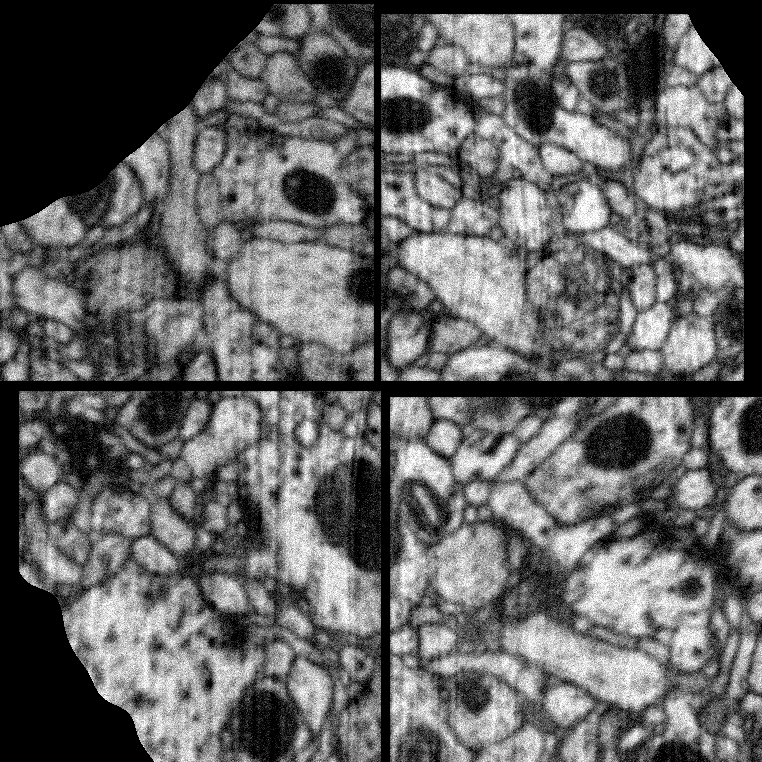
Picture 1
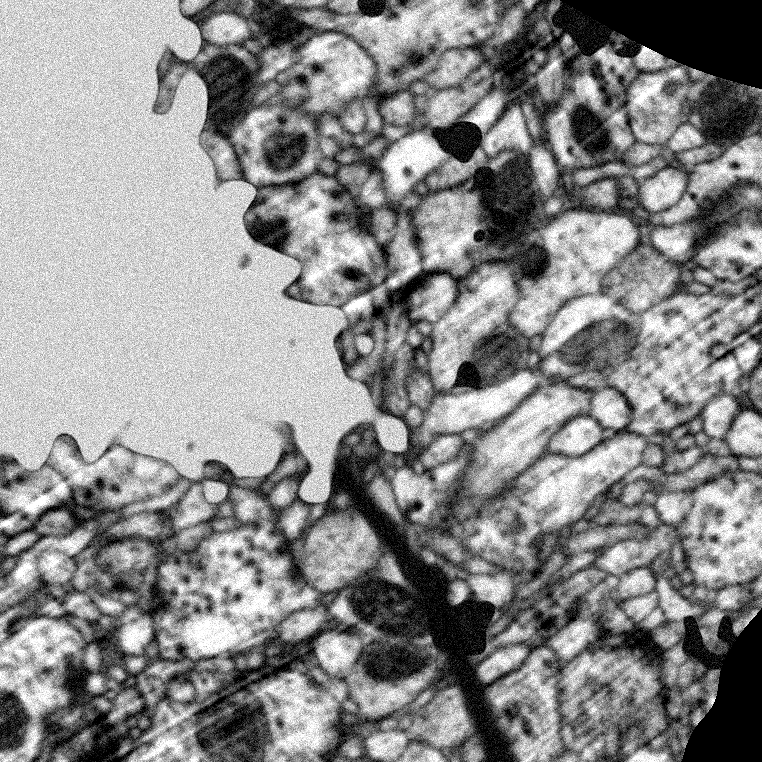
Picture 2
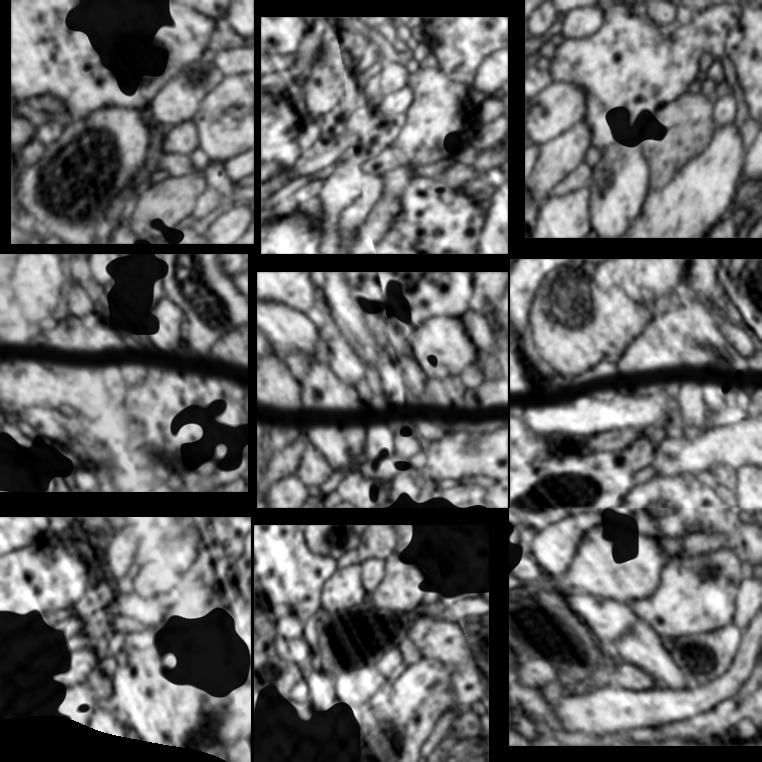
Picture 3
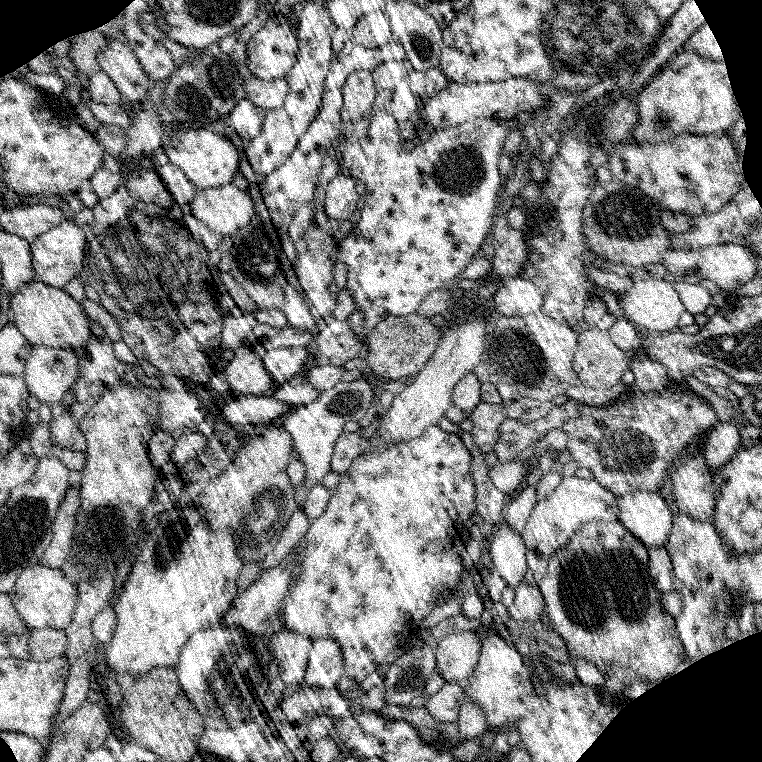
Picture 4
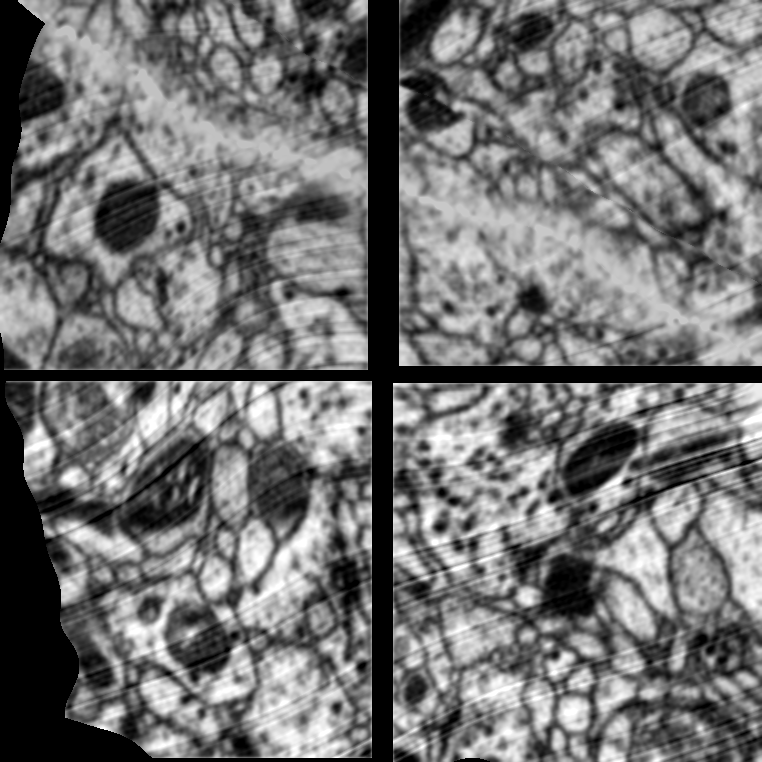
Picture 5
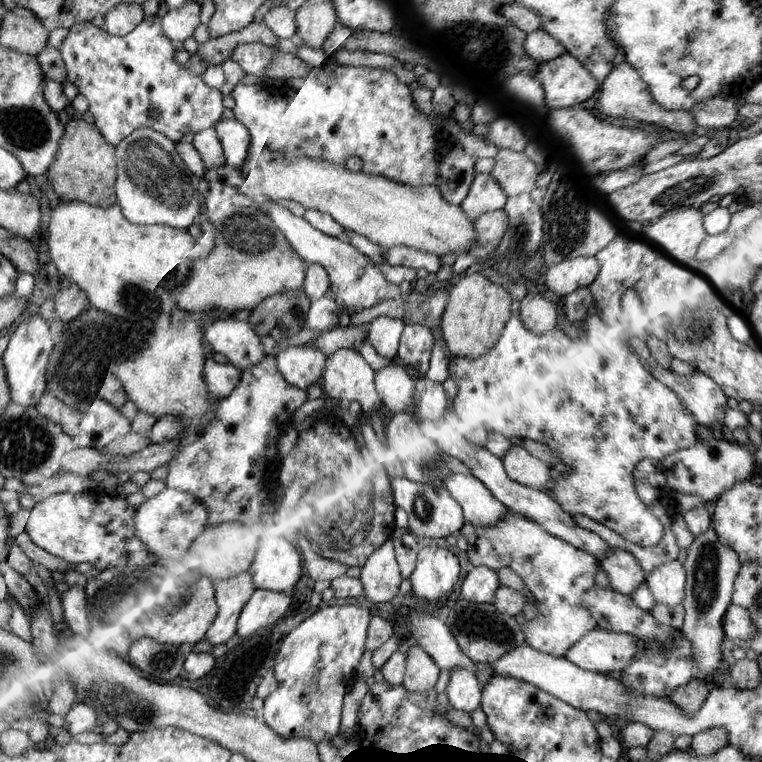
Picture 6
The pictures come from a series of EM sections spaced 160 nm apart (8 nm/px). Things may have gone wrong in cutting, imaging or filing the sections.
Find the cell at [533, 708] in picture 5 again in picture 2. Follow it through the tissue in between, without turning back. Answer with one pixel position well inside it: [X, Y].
[673, 508]

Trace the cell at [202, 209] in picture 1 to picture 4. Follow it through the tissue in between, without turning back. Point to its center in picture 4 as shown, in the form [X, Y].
[44, 643]

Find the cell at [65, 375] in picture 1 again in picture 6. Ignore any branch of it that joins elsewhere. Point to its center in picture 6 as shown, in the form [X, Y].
[21, 30]

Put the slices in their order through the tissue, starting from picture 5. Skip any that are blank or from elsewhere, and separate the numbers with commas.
5, 3, 2, 6, 4, 1

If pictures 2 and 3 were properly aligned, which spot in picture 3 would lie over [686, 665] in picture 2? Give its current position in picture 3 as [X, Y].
[354, 27]

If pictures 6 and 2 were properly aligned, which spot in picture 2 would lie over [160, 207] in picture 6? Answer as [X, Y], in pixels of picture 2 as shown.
[574, 325]

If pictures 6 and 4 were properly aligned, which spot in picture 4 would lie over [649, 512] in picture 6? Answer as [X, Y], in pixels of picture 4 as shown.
[404, 106]

